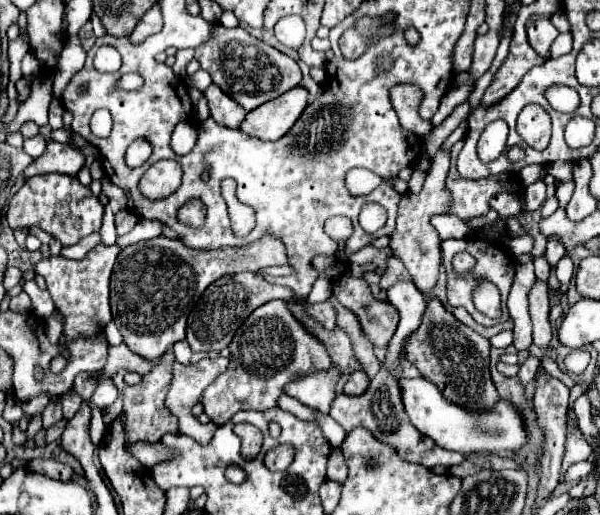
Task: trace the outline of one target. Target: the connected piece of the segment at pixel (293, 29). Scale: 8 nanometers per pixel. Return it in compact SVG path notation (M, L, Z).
M279 20L274 27L274 34L280 43L298 50L305 40L305 23L303 20Z

